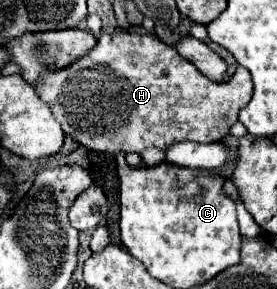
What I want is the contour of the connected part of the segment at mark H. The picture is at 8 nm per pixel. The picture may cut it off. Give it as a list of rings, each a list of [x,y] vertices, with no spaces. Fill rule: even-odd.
[[[104,33],[96,47],[90,49],[84,57],[78,57],[76,61],[72,61],[70,65],[66,65],[64,69],[46,69],[40,77],[38,77],[38,83],[36,83],[36,93],[40,95],[40,99],[44,103],[48,103],[48,107],[52,109],[56,121],[62,125],[64,133],[68,137],[72,137],[76,143],[84,145],[86,149],[90,151],[98,151],[98,153],[108,153],[108,155],[118,155],[118,153],[140,153],[142,157],[142,163],[148,165],[148,167],[154,167],[158,163],[164,161],[166,157],[166,149],[168,145],[174,145],[178,141],[184,141],[184,139],[196,139],[198,143],[216,143],[220,139],[224,139],[228,133],[230,133],[230,127],[238,121],[238,113],[242,107],[248,105],[250,97],[252,97],[252,79],[250,79],[250,73],[248,71],[242,71],[242,73],[234,73],[234,77],[228,81],[228,83],[216,83],[216,81],[210,81],[206,75],[202,75],[190,61],[184,61],[174,47],[162,43],[158,37],[152,37],[152,35],[140,35],[140,33]]]

